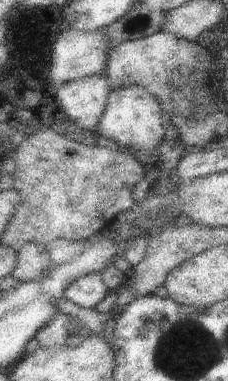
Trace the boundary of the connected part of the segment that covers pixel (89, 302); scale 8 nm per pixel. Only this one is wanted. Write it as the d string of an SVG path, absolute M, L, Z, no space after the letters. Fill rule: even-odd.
M101 273L89 274L89 276L83 276L81 280L75 280L65 290L65 298L81 308L94 308L110 293L101 276Z

